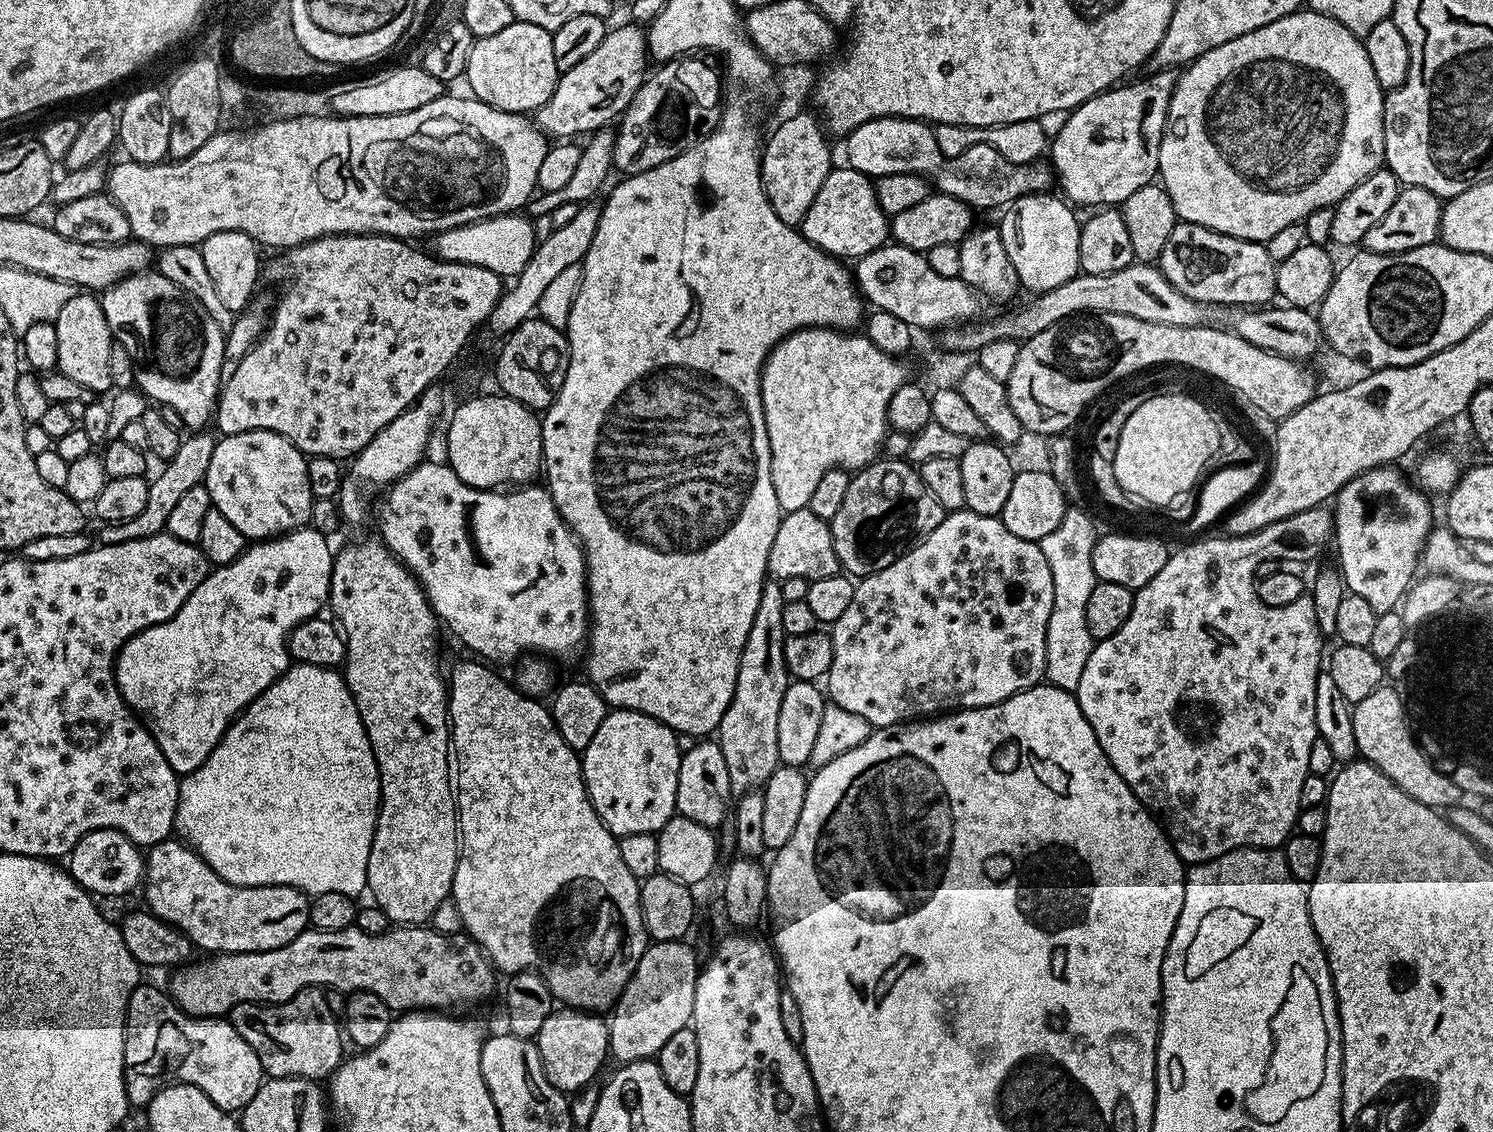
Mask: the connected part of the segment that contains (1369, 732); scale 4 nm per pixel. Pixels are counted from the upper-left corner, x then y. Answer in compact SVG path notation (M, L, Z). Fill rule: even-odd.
M1381 686L1362 698L1352 709L1354 722L1354 742L1356 751L1369 764L1374 765L1398 790L1410 794L1414 802L1422 802L1422 806L1430 806L1437 810L1447 810L1461 803L1462 793L1453 782L1451 775L1436 769L1431 758L1417 744L1412 729L1408 723L1406 701L1399 691L1389 686Z

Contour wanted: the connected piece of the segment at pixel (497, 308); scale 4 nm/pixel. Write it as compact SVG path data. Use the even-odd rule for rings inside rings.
M596 202L581 203L578 214L566 226L558 226L549 231L549 236L539 241L526 266L507 285L506 291L500 296L500 301L494 306L494 310L488 316L486 328L489 328L499 338L506 338L522 322L533 319L538 302L546 286L550 286L557 274L562 274L566 266L574 266L583 261L584 255L590 250L594 242L594 234L598 230L598 218L600 217L601 205Z

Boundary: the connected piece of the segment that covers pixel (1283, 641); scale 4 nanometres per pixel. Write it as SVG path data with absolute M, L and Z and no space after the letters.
M1321 506L1290 514L1290 518L1270 522L1270 526L1262 526L1262 530L1254 534L1208 536L1177 552L1175 549L1169 555L1166 566L1162 566L1162 570L1158 570L1146 586L1135 589L1130 618L1126 618L1126 622L1122 622L1120 629L1110 634L1110 638L1093 643L1090 658L1086 658L1086 667L1082 669L1082 678L1078 678L1074 695L1082 714L1086 714L1086 722L1090 722L1090 730L1094 730L1094 738L1098 738L1098 746L1102 746L1106 758L1110 758L1114 770L1118 770L1126 786L1130 786L1145 808L1158 817L1185 865L1204 864L1239 848L1279 849L1296 828L1296 818L1301 809L1302 782L1310 774L1310 746L1314 746L1318 738L1314 718L1314 686L1318 686L1322 671L1325 641L1320 635L1318 614L1314 614L1311 595L1300 596L1290 602L1290 606L1266 606L1266 602L1262 602L1256 593L1255 567L1267 560L1312 560L1327 544L1329 547L1334 540L1334 516L1326 509Z

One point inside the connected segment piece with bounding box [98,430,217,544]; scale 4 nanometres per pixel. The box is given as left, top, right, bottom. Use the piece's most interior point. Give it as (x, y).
(187, 469)

